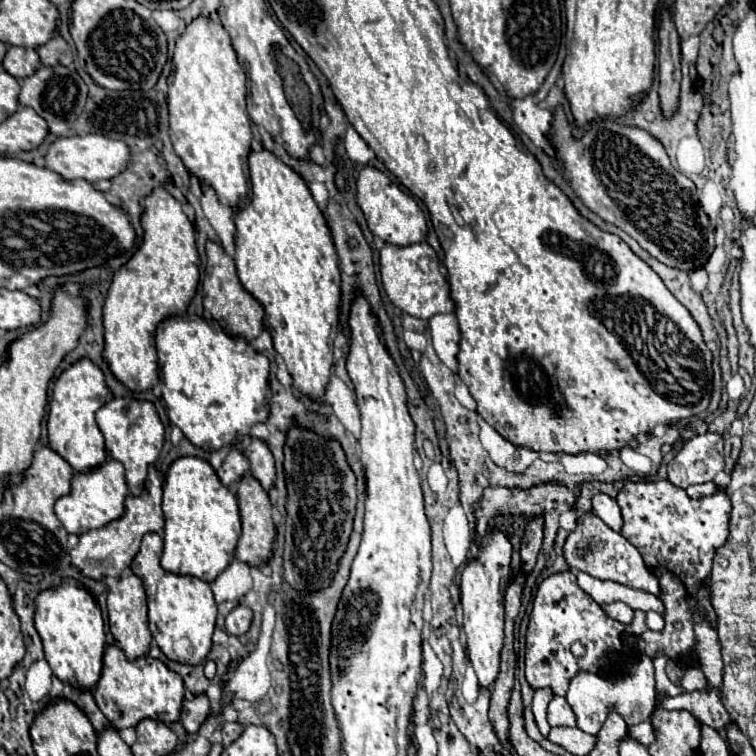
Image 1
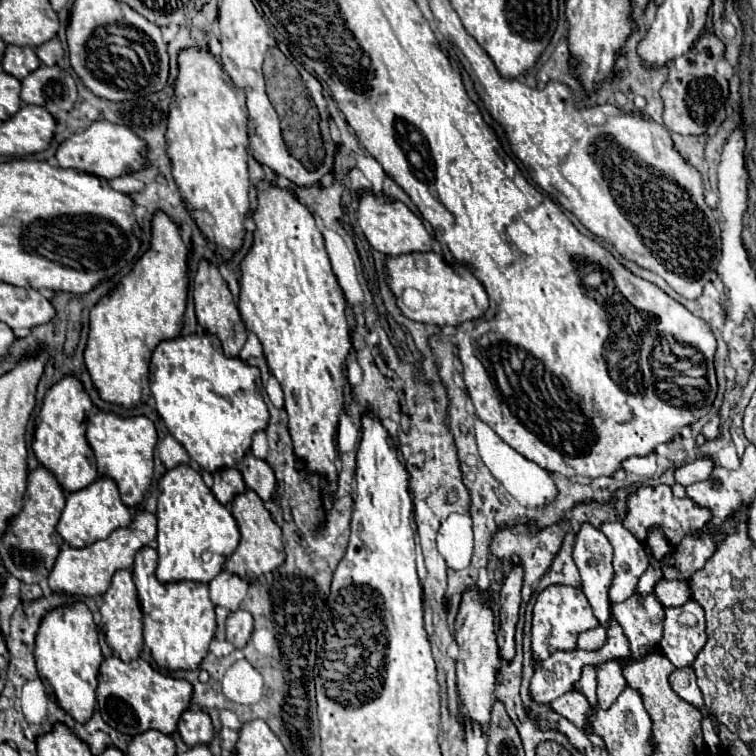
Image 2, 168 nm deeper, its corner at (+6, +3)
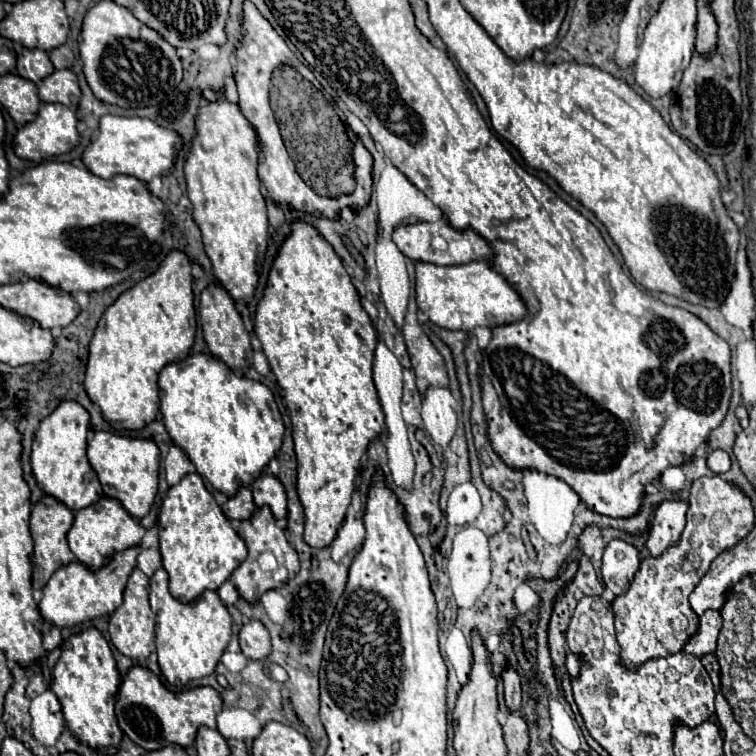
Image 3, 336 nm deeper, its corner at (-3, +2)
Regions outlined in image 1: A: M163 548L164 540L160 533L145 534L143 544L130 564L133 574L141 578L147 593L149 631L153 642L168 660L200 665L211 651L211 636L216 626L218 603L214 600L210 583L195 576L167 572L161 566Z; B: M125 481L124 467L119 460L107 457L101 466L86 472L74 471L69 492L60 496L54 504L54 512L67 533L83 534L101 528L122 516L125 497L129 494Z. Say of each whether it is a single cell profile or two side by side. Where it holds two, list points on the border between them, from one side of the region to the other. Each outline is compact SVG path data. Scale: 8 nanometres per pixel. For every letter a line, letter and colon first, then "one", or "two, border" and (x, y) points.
A: one
B: one

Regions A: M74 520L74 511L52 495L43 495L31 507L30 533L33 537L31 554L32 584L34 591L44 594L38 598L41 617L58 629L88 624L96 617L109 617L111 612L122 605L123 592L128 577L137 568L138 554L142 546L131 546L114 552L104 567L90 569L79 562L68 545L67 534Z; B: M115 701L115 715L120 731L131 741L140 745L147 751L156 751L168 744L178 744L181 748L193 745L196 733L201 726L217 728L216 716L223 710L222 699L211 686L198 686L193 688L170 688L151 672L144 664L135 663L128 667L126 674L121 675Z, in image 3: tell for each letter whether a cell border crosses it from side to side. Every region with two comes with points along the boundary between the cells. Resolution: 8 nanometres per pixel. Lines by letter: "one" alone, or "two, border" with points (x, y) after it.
A: two, border (75, 559), (61, 566), (39, 591)
B: one

